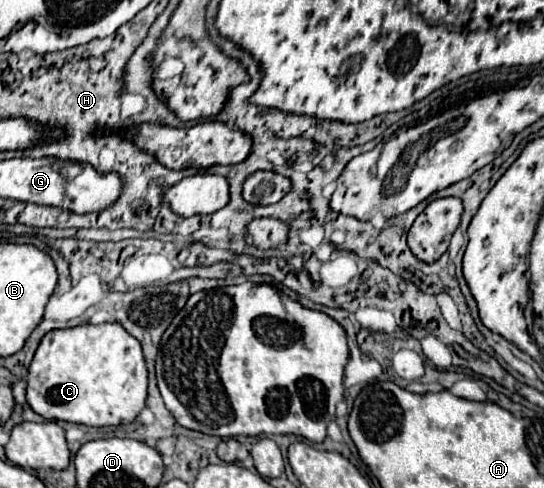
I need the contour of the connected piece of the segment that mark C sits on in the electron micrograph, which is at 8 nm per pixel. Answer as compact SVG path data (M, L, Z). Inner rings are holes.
M107 322L99 326L81 324L75 328L51 330L41 338L33 362L29 366L27 402L37 414L41 414L47 420L55 418L85 426L127 424L133 422L135 416L145 408L145 398L147 398L147 368L141 344L131 334L127 334L127 330L117 322Z

